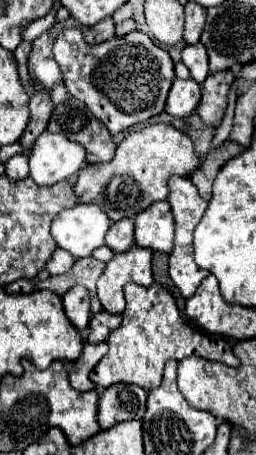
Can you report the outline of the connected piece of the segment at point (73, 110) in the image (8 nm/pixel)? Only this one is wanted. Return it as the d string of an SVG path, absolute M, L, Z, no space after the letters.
M69 99L65 105L57 105L49 121L47 131L63 133L67 139L81 143L87 149L87 163L111 161L115 155L115 143L103 123L85 113L83 103Z

